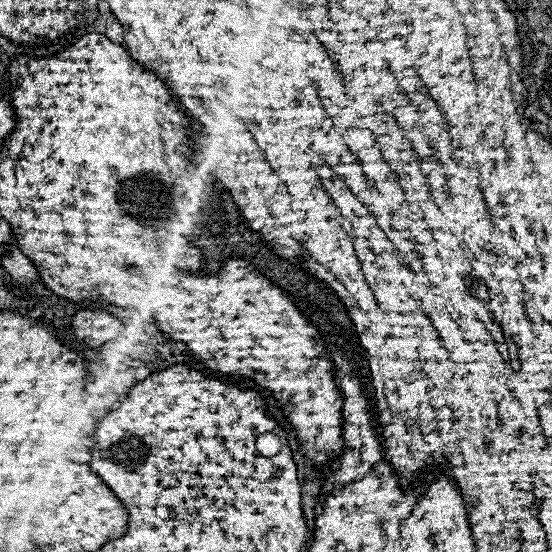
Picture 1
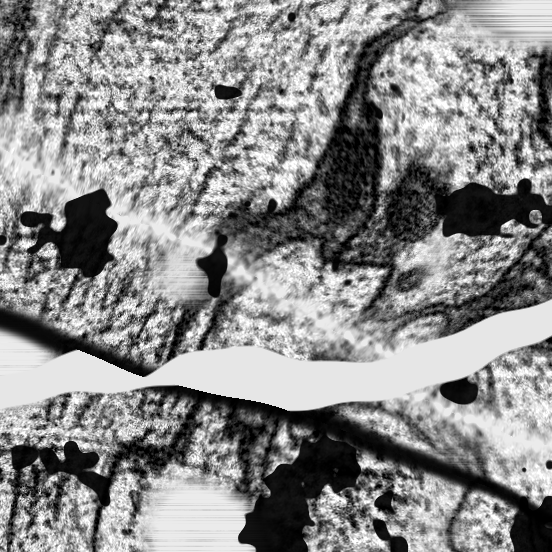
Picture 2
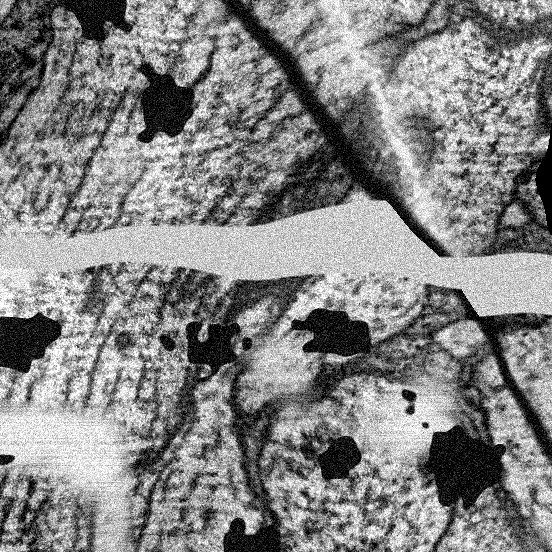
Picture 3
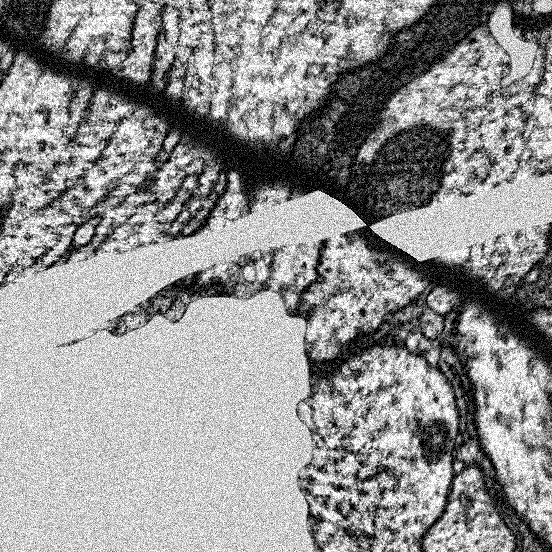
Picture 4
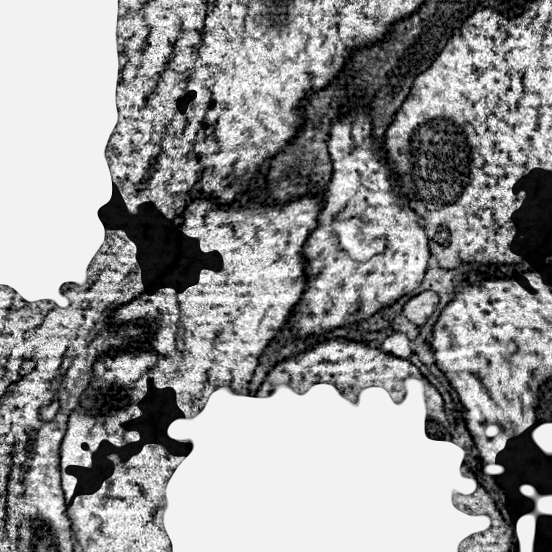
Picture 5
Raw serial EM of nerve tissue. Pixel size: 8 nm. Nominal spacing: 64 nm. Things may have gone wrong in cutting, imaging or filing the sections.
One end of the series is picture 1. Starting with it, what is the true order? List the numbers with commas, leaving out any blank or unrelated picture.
1, 2, 3, 4, 5

